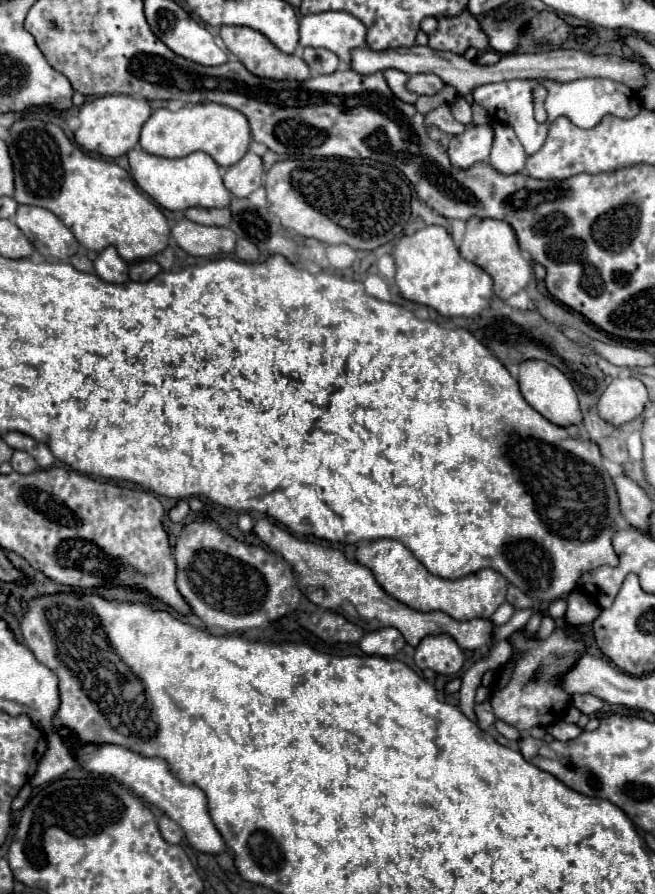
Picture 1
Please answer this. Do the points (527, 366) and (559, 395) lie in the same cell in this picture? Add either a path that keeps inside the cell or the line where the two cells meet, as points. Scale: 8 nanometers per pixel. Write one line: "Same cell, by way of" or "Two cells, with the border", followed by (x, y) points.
Same cell, by way of (539, 386)

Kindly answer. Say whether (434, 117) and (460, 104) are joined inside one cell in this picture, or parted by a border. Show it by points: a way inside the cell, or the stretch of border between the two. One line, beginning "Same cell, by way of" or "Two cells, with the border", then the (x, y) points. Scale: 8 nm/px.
Two cells, with the border (451, 104), (453, 116), (460, 123), (463, 123), (467, 126)

